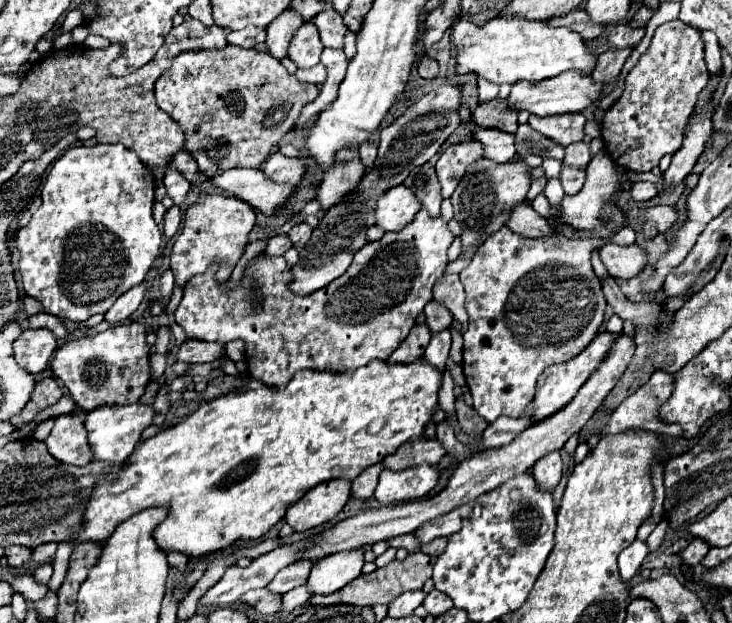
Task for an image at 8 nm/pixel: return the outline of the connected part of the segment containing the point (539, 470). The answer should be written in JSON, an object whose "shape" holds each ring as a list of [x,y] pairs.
{"shape":[[[552,451],[550,455],[544,455],[542,459],[538,459],[538,463],[534,463],[534,467],[532,467],[532,475],[542,489],[552,491],[562,477],[560,453]]]}

